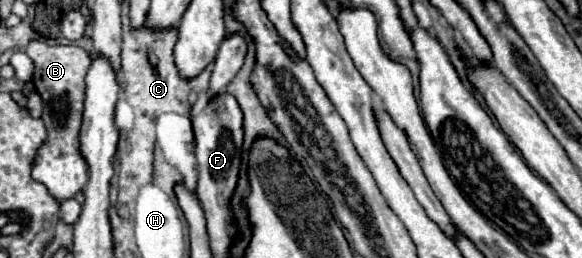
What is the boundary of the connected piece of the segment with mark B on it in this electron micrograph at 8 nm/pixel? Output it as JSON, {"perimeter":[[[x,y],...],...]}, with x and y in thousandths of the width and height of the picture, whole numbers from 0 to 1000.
{"perimeter":[[[57,155],[46,178],[46,209],[60,240],[57,326],[64,364],[74,380],[74,473],[81,496],[81,558],[67,581],[57,690],[81,721],[84,752],[98,783],[112,783],[129,767],[153,705],[153,643],[136,581],[136,496],[143,450],[143,388],[146,388],[146,287],[156,248],[156,209],[143,186],[119,178],[84,178],[70,155]]]}

